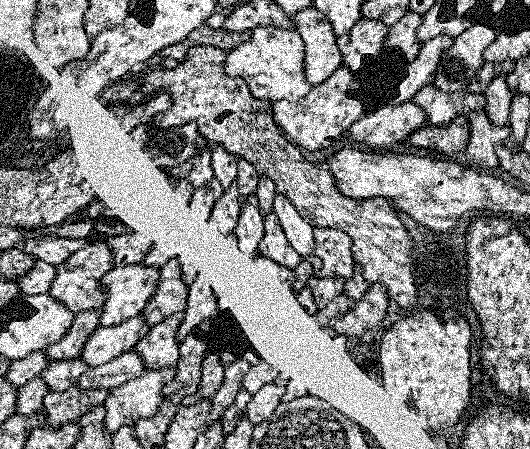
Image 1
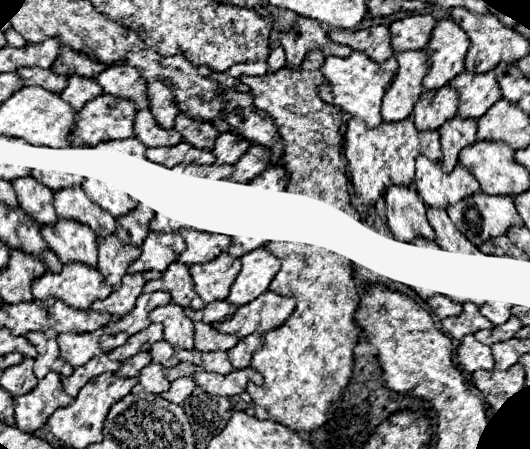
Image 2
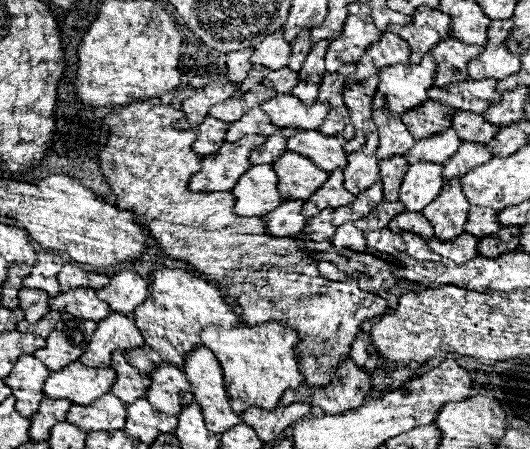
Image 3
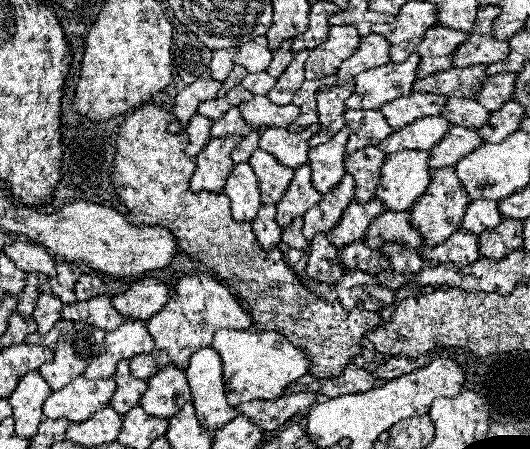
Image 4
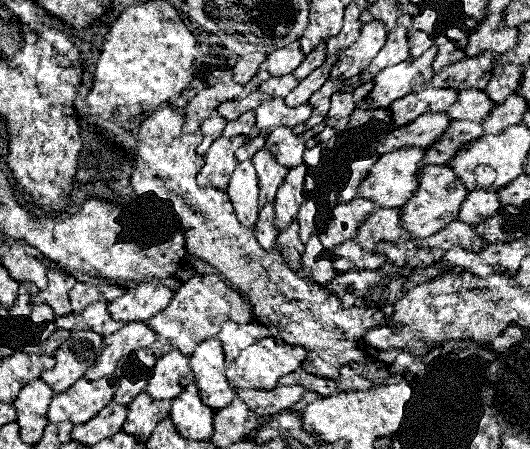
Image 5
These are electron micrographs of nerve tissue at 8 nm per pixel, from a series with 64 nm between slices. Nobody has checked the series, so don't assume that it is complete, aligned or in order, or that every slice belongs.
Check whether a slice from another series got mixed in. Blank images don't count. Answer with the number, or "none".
none

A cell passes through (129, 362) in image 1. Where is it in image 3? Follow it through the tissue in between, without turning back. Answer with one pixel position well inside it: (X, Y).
(422, 123)

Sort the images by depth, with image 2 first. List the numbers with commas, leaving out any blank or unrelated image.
2, 3, 4, 5, 1

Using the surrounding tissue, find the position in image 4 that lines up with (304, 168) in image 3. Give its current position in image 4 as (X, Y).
(275, 166)

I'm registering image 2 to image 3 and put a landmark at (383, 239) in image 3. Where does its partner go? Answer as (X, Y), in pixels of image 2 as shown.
(200, 130)

